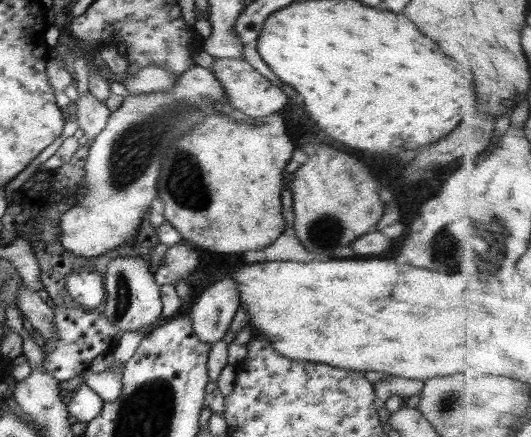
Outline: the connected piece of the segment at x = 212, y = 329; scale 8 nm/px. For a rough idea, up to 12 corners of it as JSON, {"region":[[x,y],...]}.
{"region":[[228,277],[186,308],[195,335],[225,337],[240,306]]}

